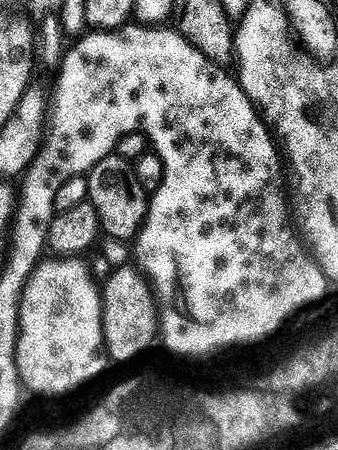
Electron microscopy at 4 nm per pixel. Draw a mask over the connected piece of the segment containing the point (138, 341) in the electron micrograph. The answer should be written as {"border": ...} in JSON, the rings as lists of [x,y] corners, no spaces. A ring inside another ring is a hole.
{"border":[[[126,265],[115,269],[107,280],[106,286],[101,287],[102,295],[102,341],[105,353],[110,353],[118,362],[130,362],[133,358],[138,358],[150,345],[154,338],[160,334],[160,307],[156,301],[156,295],[145,274],[139,272],[133,265]]]}

